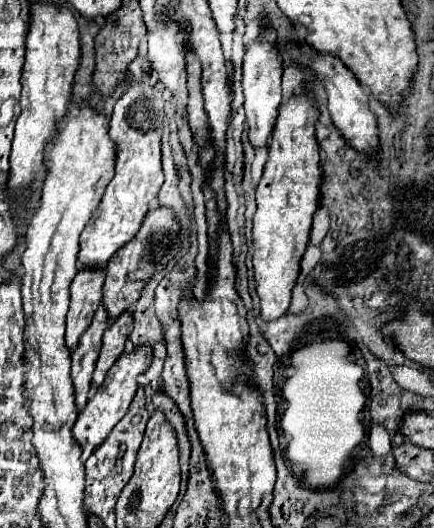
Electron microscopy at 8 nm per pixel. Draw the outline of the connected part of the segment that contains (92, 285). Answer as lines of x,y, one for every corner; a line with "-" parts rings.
87,269
79,271
71,283
71,305
67,313
67,335
65,335
69,351
75,351
75,345
79,345
83,329
91,325
91,317
95,309
101,305
103,279
105,279
103,269

